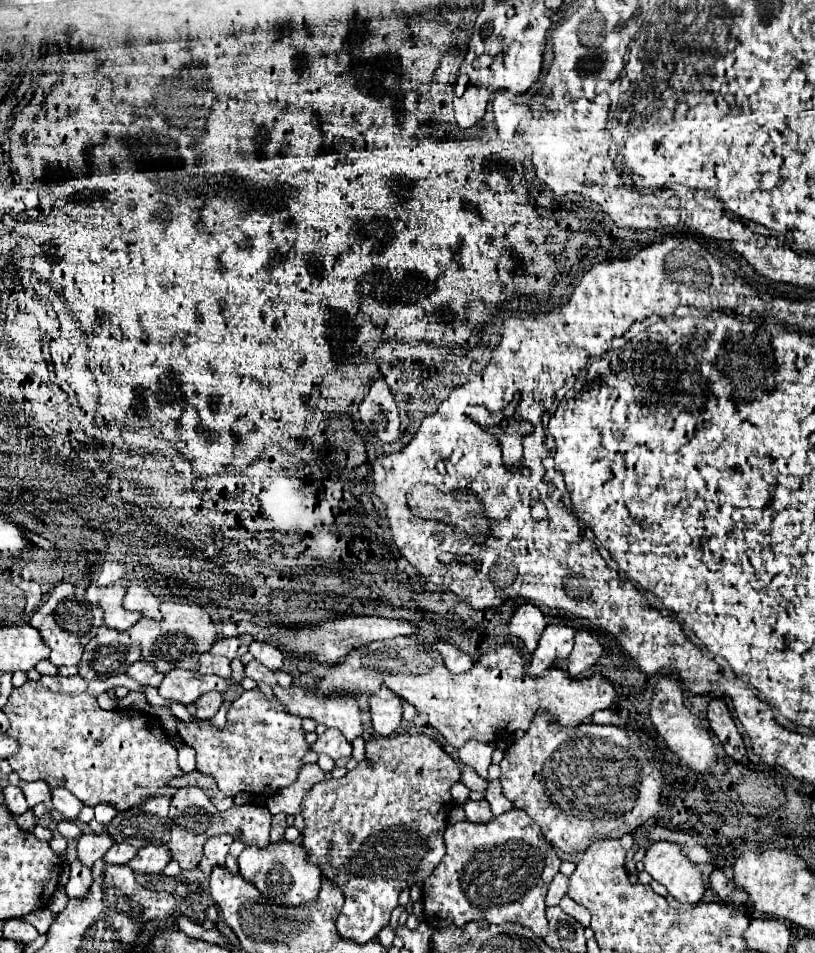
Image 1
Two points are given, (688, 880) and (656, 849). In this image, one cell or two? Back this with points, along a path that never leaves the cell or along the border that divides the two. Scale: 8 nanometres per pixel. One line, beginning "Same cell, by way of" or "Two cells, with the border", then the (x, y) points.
Same cell, by way of (654, 860)

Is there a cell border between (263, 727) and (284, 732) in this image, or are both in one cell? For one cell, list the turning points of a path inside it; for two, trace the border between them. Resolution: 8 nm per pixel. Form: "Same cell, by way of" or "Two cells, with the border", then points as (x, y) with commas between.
Same cell, by way of (274, 730)

